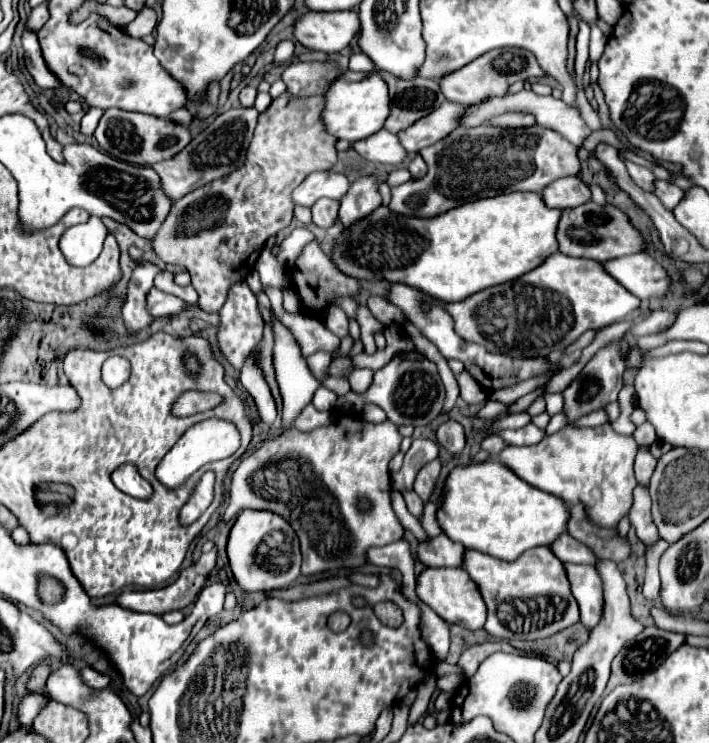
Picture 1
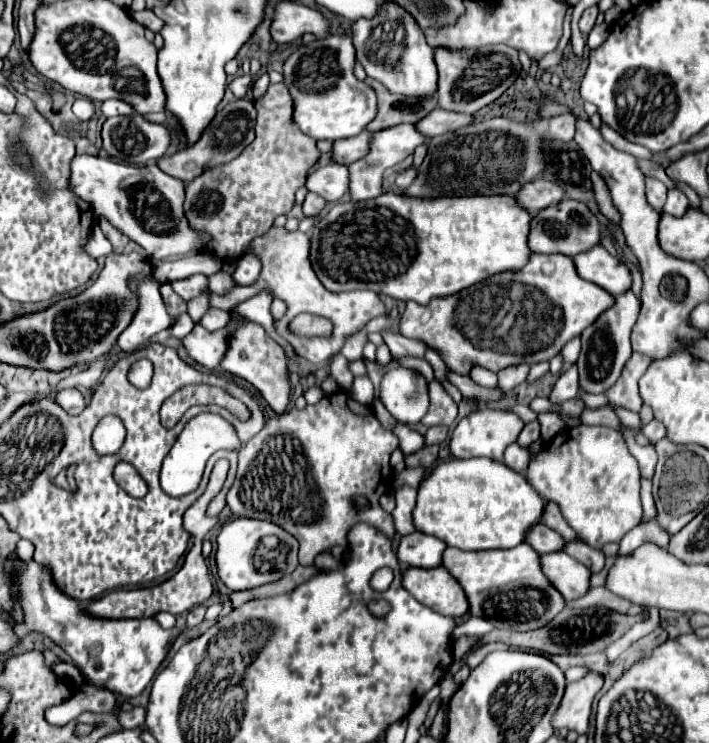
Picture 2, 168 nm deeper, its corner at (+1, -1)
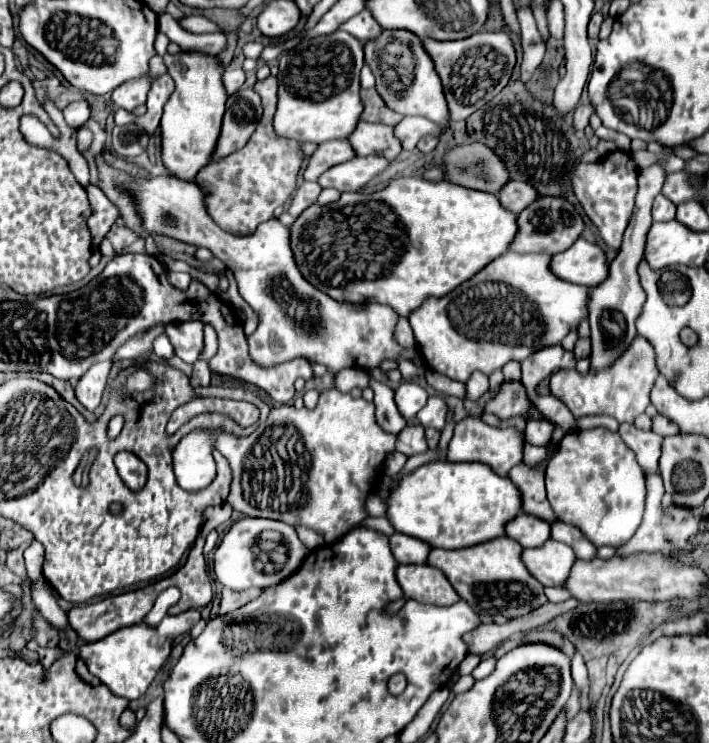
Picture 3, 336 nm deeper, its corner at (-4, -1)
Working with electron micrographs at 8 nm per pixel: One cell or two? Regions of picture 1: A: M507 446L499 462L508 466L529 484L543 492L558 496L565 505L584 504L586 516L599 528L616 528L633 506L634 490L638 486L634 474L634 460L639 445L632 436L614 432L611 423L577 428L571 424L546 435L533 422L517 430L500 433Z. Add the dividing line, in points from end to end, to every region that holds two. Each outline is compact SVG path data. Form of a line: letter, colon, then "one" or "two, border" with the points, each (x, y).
A: two, border (545, 434), (536, 443), (522, 446), (507, 445)

